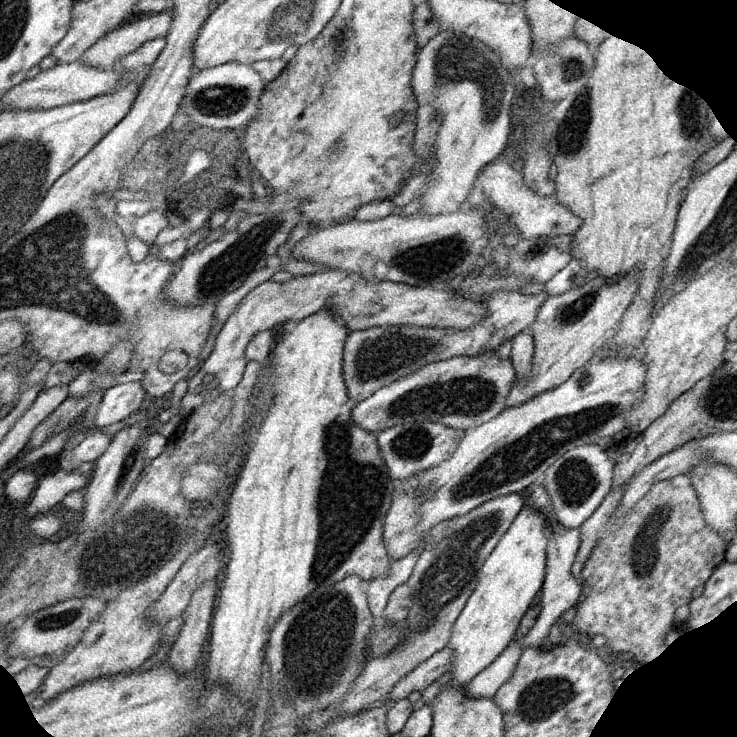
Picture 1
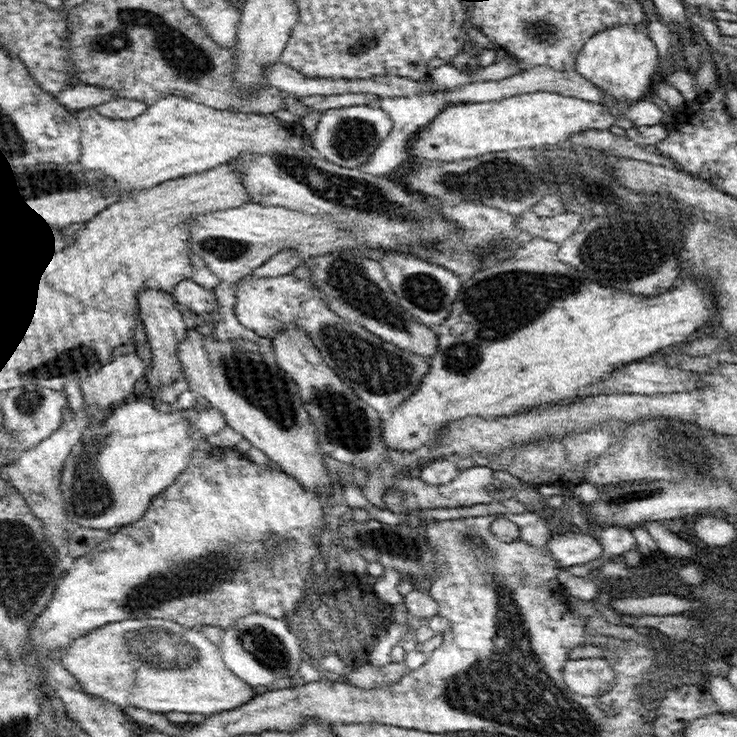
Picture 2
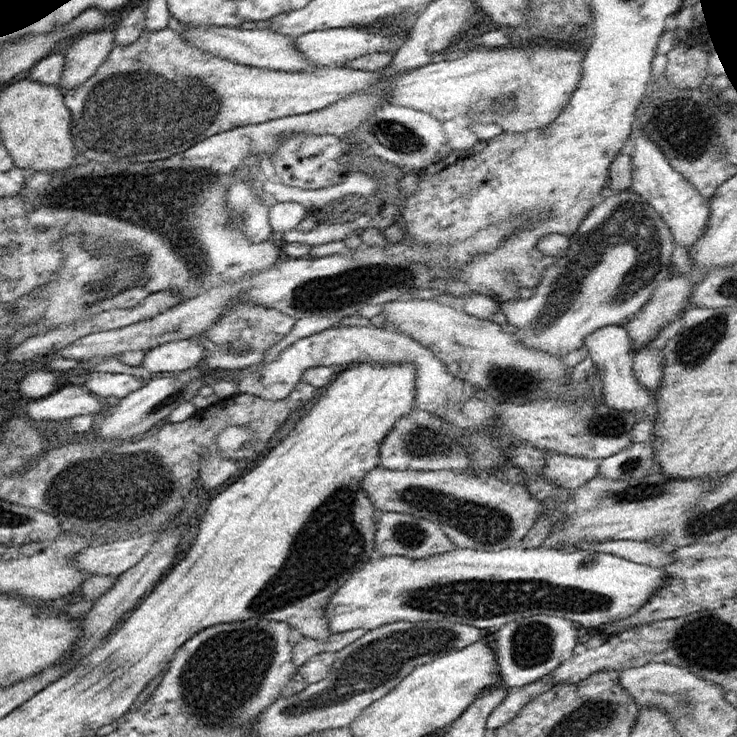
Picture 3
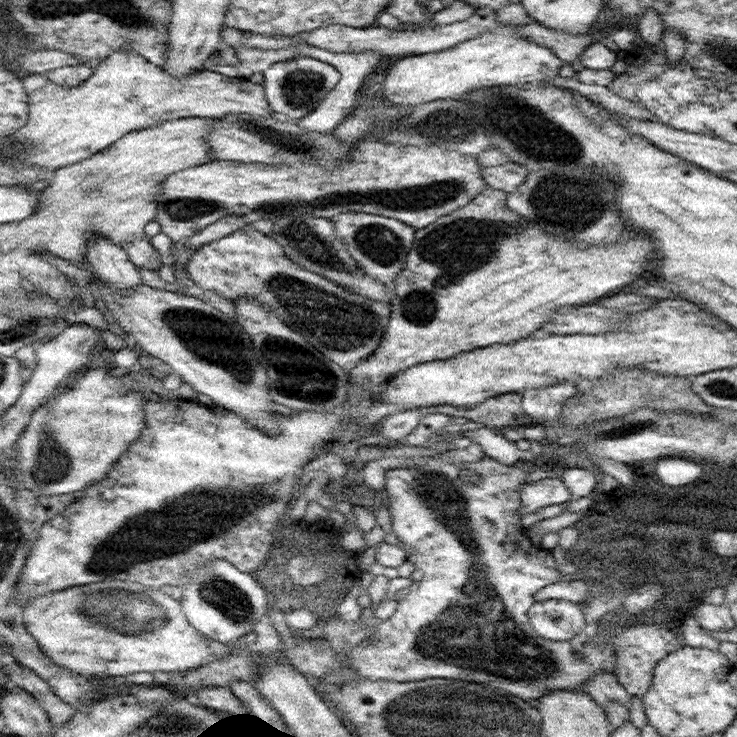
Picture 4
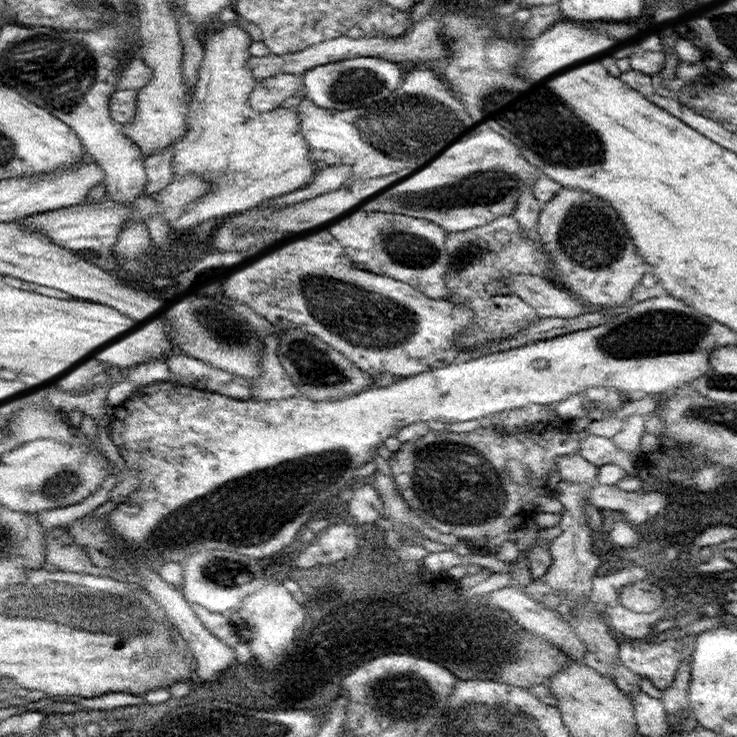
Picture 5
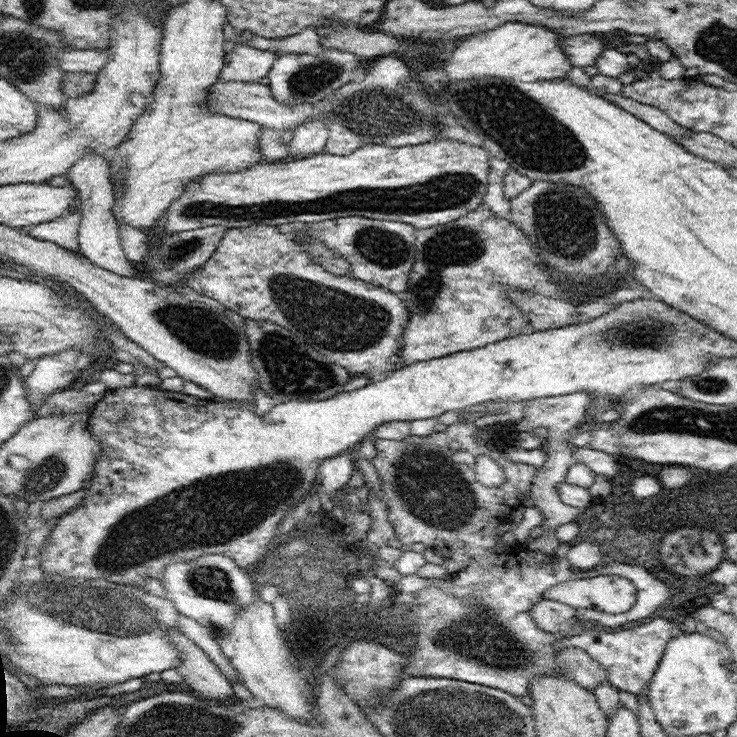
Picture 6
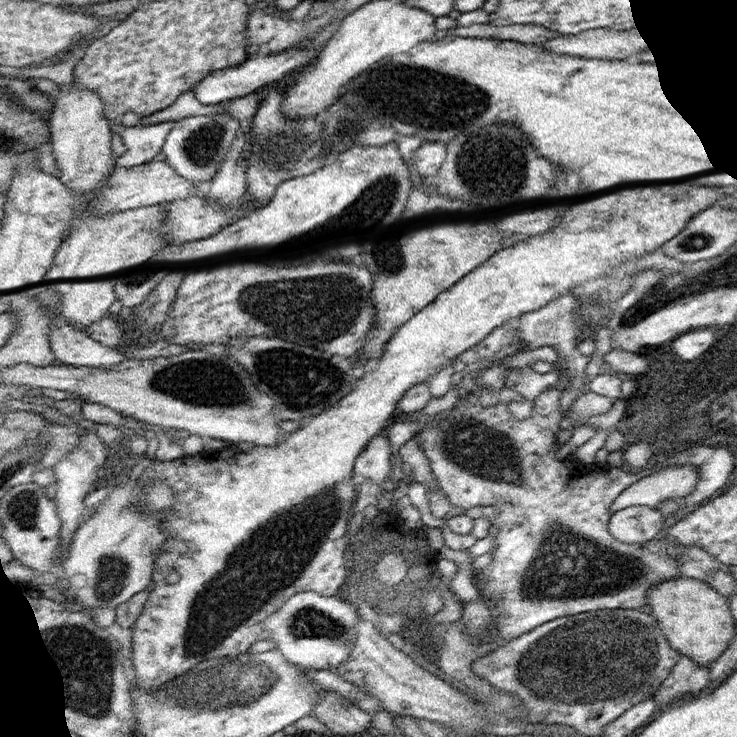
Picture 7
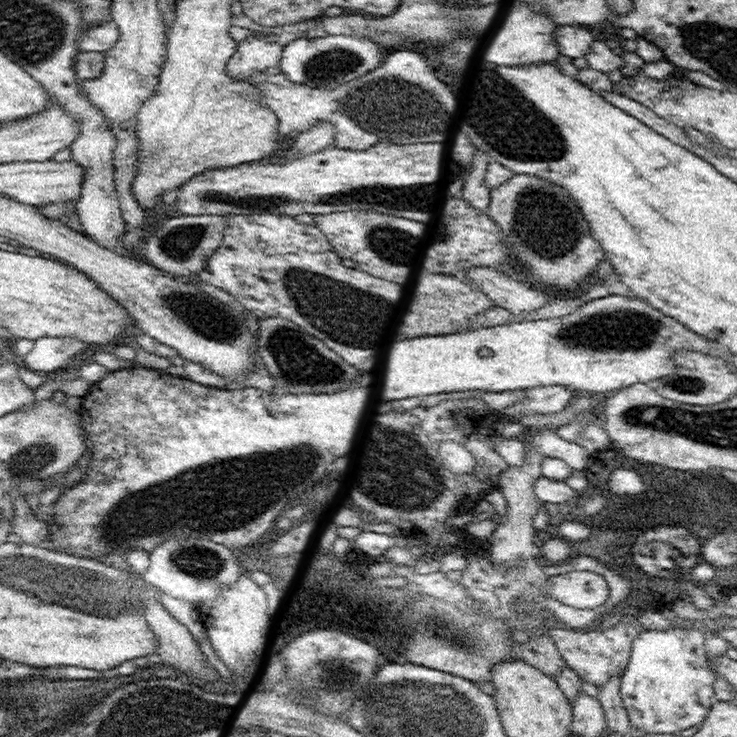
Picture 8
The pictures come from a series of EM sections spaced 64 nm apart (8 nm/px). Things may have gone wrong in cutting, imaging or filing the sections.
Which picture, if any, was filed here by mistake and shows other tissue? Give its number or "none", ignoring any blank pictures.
none

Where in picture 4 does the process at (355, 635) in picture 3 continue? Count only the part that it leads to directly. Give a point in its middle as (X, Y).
(509, 177)

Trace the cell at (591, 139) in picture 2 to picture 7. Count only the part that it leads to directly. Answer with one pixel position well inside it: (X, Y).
(533, 34)

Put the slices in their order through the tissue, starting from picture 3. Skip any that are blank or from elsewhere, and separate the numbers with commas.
3, 1, 2, 4, 7, 6, 8, 5

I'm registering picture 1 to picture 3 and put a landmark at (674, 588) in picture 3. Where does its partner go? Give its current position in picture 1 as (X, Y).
(673, 361)

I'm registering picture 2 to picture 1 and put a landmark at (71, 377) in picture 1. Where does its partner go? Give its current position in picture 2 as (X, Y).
(579, 600)

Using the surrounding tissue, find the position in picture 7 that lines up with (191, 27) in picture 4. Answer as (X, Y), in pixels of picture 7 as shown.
(75, 132)

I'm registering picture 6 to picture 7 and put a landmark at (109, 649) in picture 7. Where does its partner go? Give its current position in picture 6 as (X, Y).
(20, 534)

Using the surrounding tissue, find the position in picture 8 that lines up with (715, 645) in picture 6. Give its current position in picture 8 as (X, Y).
(686, 645)

